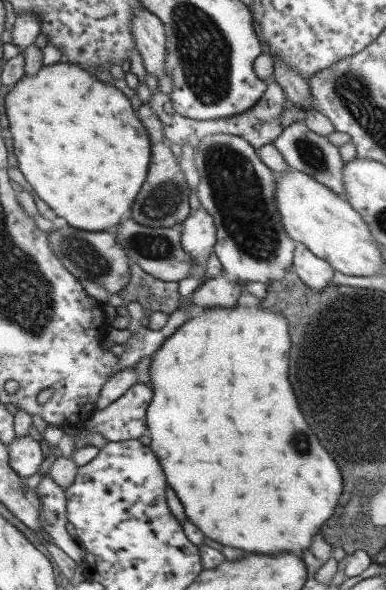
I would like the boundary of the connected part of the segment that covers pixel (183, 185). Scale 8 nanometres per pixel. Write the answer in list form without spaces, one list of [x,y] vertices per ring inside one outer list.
[[[143,103],[137,110],[137,117],[148,129],[150,141],[152,141],[152,161],[148,170],[148,178],[144,182],[144,188],[140,190],[136,204],[131,209],[130,219],[137,224],[152,228],[170,228],[184,223],[195,206],[194,191],[190,189],[184,172],[181,170],[179,160],[174,156],[172,150],[164,144],[164,125],[158,113],[148,105]]]

